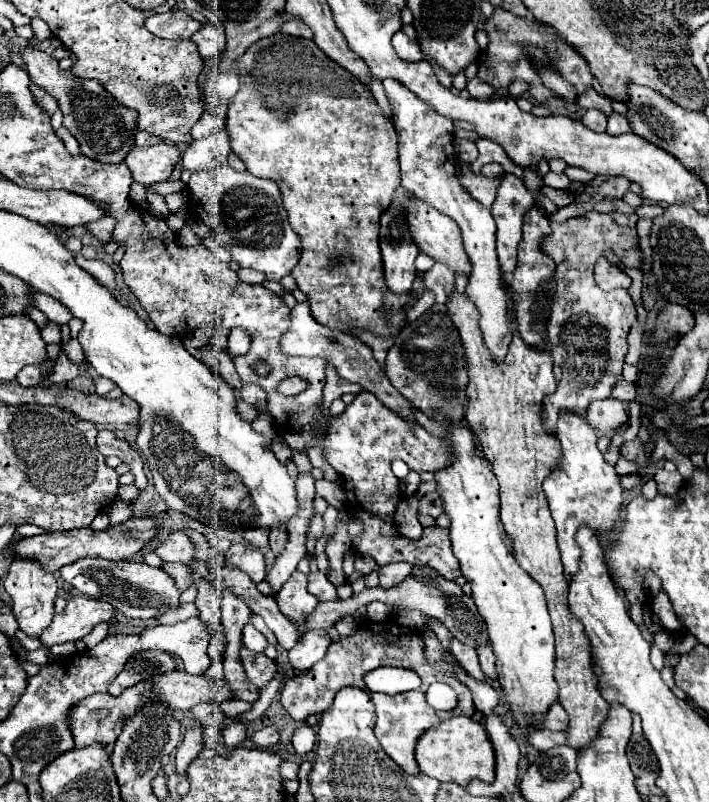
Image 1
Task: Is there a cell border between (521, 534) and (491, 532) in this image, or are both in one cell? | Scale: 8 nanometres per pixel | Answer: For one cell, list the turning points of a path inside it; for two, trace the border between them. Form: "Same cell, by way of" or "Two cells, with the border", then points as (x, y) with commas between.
Two cells, with the border (480, 454), (480, 456), (483, 456), (491, 464), (491, 471), (493, 472), (493, 475), (495, 475), (496, 480), (499, 484), (499, 515), (503, 531)

